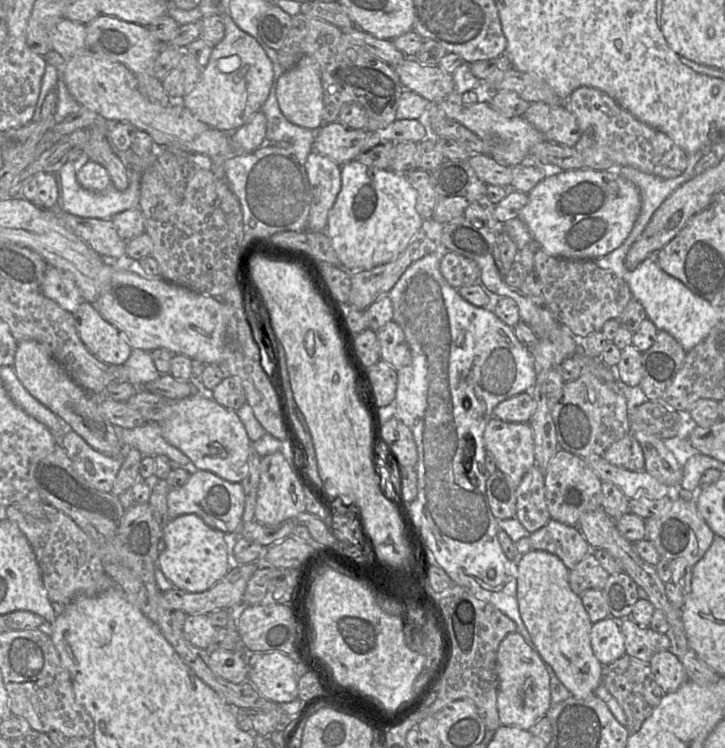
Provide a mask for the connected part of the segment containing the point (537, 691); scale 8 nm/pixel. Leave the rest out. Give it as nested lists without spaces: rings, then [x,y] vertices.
[[[514,632],[508,634],[499,645],[497,675],[497,708],[501,725],[530,730],[538,720],[546,716],[553,705],[547,664],[520,633]]]

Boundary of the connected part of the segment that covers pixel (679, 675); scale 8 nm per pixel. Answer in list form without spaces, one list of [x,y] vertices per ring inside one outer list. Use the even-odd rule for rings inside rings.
[[[669,650],[660,651],[653,655],[649,665],[664,694],[675,692],[688,681],[680,658]]]

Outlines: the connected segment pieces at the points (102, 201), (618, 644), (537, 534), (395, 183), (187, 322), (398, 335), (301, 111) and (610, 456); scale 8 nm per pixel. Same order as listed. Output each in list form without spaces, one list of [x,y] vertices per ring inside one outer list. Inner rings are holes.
[[[156,148],[149,154],[137,156],[130,149],[119,152],[119,158],[128,171],[129,186],[123,191],[116,189],[113,184],[101,192],[90,191],[83,188],[77,181],[77,171],[73,162],[66,162],[57,173],[57,183],[59,189],[59,199],[57,205],[65,212],[82,217],[111,220],[120,212],[129,209],[138,209],[140,201],[140,180],[142,173],[149,167],[156,164]]]
[[[611,616],[592,625],[590,642],[595,657],[604,667],[626,654],[620,625]]]
[[[550,518],[545,526],[528,535],[531,549],[559,557],[571,570],[592,549],[576,526],[568,526]]]
[[[353,160],[341,165],[341,190],[329,211],[326,234],[341,267],[348,272],[368,271],[396,258],[406,249],[423,224],[416,210],[416,190],[405,175],[391,169],[378,169]]]
[[[115,270],[106,290],[91,304],[104,320],[124,334],[132,349],[151,352],[164,348],[206,365],[222,362],[225,307],[216,297],[175,285],[162,277],[143,277],[132,271]]]
[[[394,320],[377,331],[380,358],[399,370],[411,362],[411,351],[401,326]]]
[[[303,56],[291,69],[278,78],[276,96],[283,115],[293,124],[317,131],[323,123],[323,87],[317,60]]]
[[[631,434],[612,443],[602,456],[610,464],[629,471],[639,472],[645,467],[642,448]]]

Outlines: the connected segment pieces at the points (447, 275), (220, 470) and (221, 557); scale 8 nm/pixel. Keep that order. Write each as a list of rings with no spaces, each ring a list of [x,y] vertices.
[[[447,252],[440,261],[440,272],[447,283],[455,289],[479,282],[477,264],[460,254]]]
[[[192,394],[170,403],[170,416],[162,423],[164,439],[179,449],[198,470],[210,471],[222,479],[241,483],[246,476],[252,442],[236,411],[218,404],[211,396]]]
[[[180,515],[170,519],[162,531],[157,567],[176,588],[184,592],[204,592],[223,579],[232,567],[239,566],[232,563],[232,541],[232,537],[214,530],[198,515]]]

